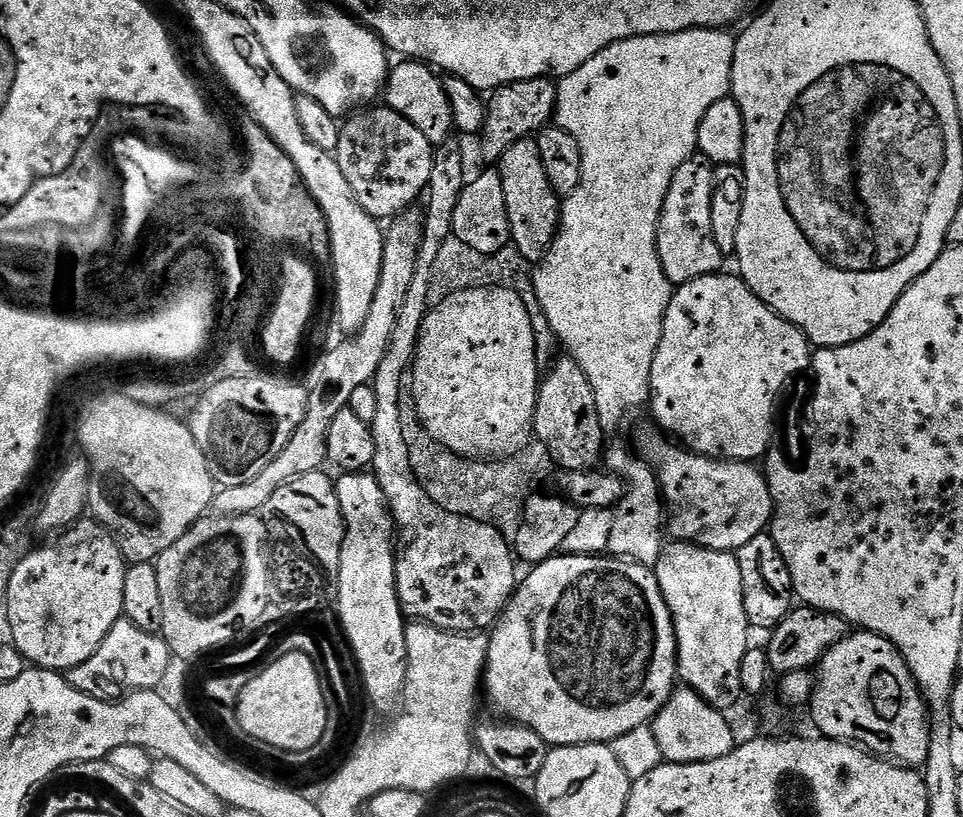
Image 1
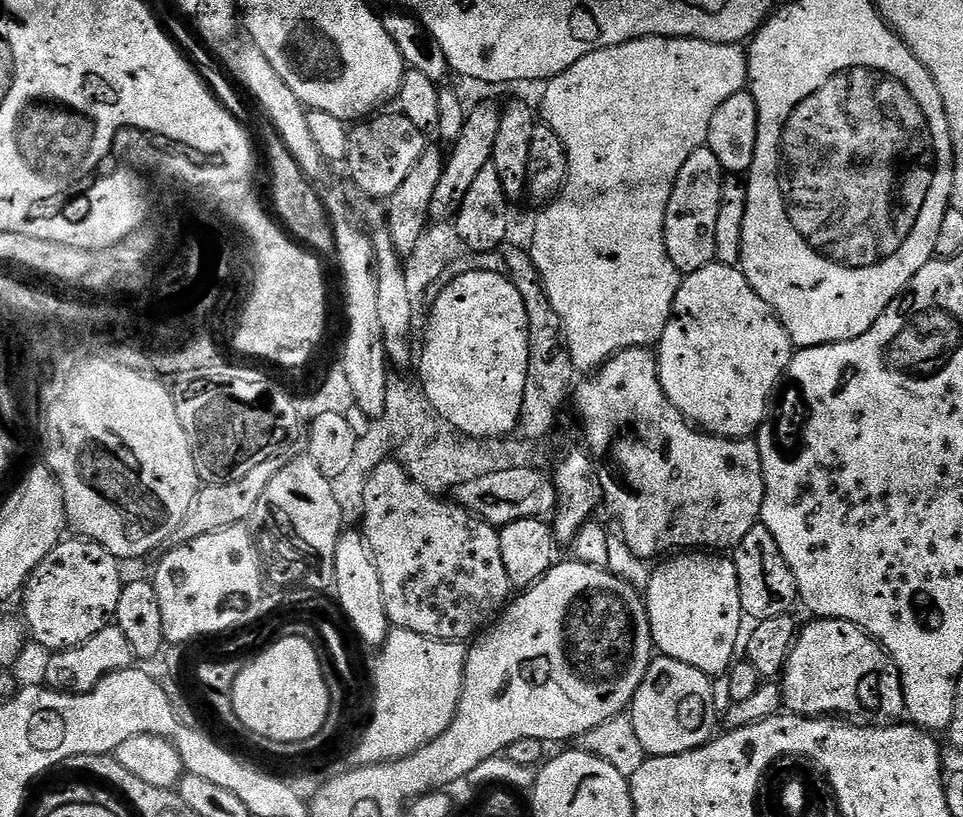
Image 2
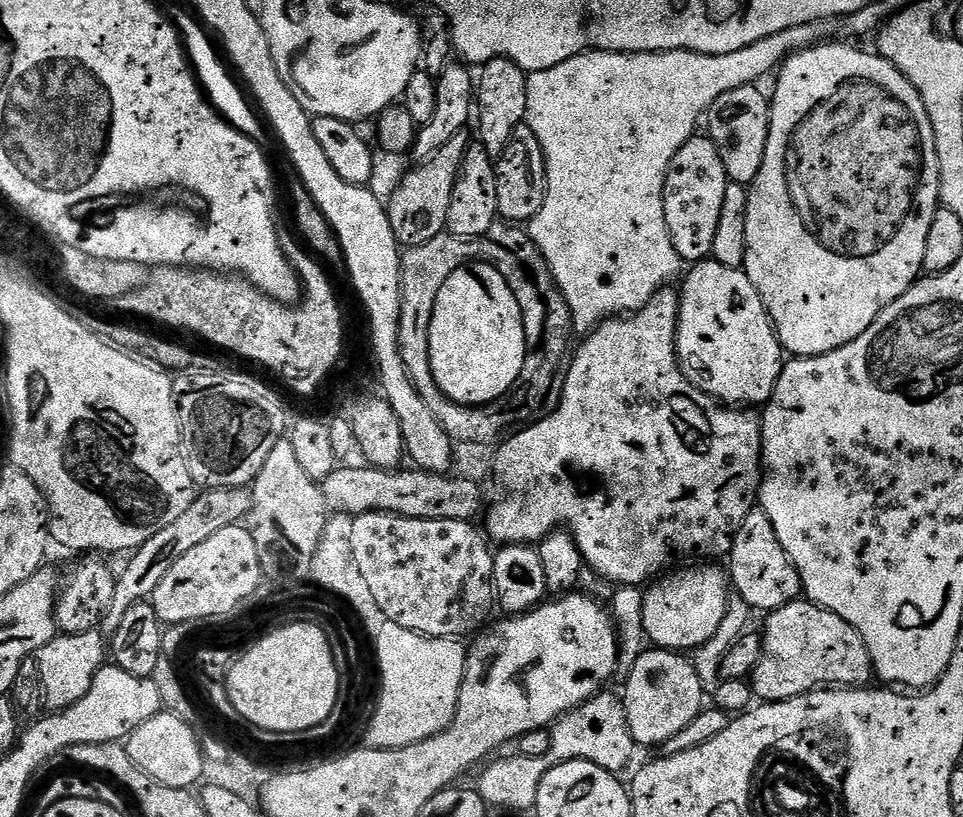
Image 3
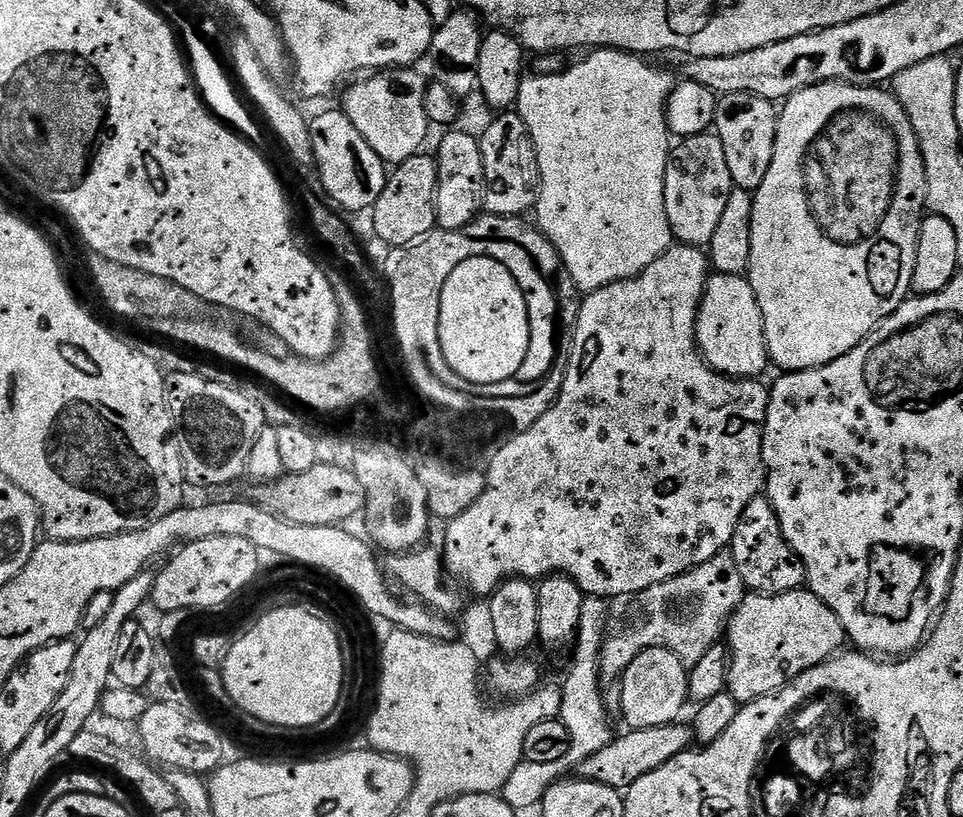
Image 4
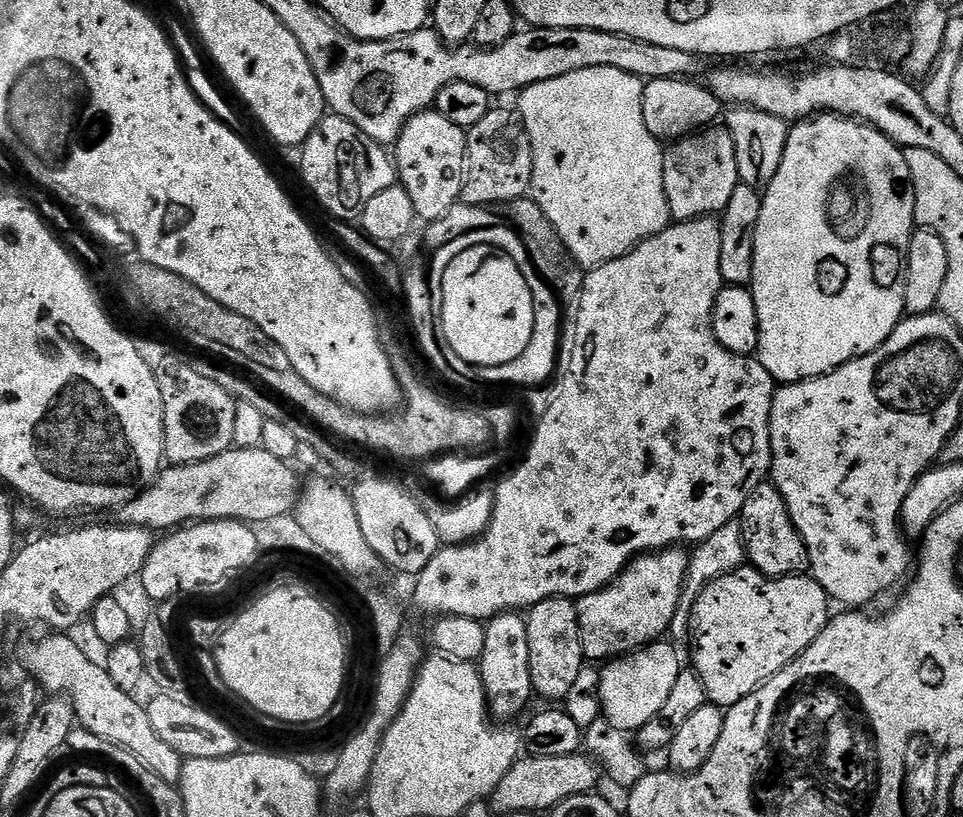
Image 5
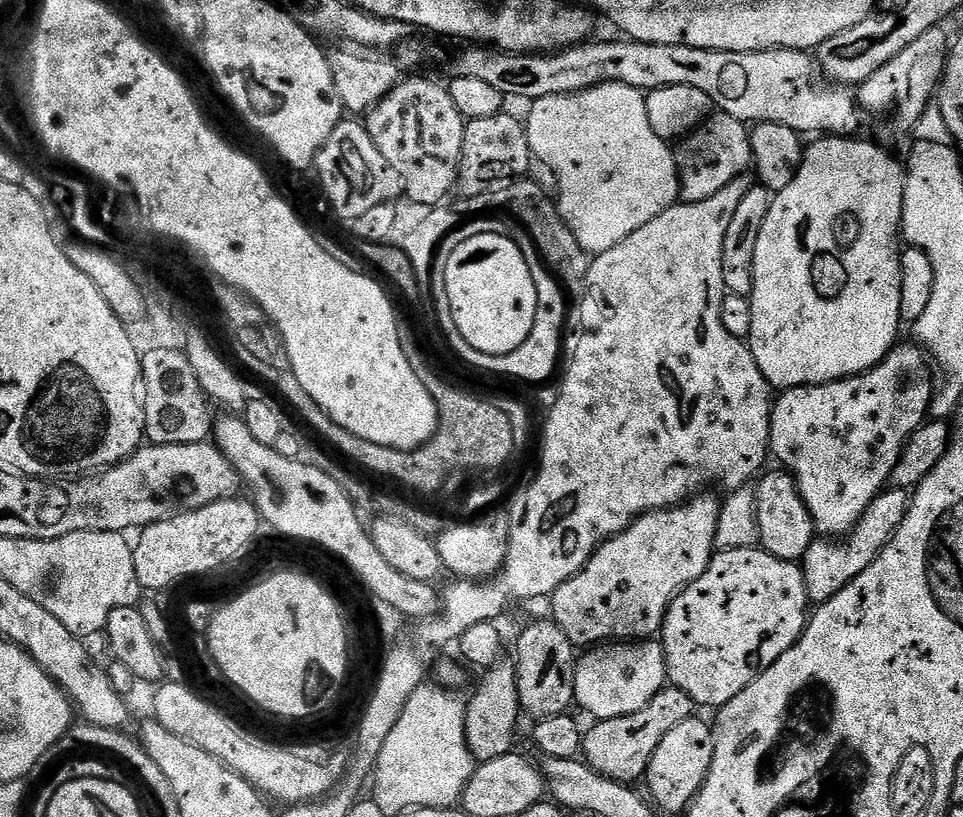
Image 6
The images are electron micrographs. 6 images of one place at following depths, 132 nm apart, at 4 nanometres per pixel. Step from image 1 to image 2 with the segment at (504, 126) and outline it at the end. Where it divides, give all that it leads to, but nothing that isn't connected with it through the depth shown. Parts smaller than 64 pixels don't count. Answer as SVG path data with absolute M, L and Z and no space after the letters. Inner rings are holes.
M480 104L473 112L471 109L467 113L464 133L455 145L456 153L452 157L450 155L447 157L442 178L438 178L438 190L434 190L431 215L433 221L451 221L459 204L464 201L465 194L470 190L470 186L474 186L474 178L478 178L478 174L482 174L484 167L492 163L501 123L502 108L496 104Z

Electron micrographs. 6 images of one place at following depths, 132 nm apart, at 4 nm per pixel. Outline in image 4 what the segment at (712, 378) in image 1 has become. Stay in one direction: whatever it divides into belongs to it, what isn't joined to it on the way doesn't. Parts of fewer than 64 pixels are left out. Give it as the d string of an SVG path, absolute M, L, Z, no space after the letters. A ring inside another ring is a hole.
M716 274L709 279L700 303L696 344L705 362L721 376L750 380L763 377L763 372L770 368L762 310L744 276Z

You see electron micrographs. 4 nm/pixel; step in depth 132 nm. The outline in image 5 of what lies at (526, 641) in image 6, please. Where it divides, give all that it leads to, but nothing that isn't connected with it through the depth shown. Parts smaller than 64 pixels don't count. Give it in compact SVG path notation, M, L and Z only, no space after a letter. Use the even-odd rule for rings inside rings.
M555 596L527 609L526 638L530 642L530 678L532 691L544 702L563 702L574 687L578 674L586 667L578 622L578 610L567 596Z

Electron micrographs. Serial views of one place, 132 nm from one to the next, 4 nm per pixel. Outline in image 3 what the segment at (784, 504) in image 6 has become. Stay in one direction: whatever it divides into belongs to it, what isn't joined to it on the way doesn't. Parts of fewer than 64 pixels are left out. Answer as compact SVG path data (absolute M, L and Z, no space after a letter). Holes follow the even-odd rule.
M759 506L753 508L750 514L746 514L746 522L742 522L734 538L734 546L726 563L735 595L741 596L749 609L756 611L757 608L761 614L767 614L786 606L791 600L801 599L798 570L790 562L786 550L782 550L782 542L778 542L778 534L774 534L770 518Z

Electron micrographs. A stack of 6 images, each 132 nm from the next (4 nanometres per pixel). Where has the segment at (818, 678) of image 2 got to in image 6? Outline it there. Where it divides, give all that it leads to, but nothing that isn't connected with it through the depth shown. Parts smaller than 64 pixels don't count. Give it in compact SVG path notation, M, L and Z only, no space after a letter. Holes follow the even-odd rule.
M763 548L717 551L712 565L670 606L658 639L664 645L671 687L690 694L703 708L718 710L730 698L738 698L754 678L762 675L786 650L800 641L810 619L810 601L803 567L791 560L779 560Z

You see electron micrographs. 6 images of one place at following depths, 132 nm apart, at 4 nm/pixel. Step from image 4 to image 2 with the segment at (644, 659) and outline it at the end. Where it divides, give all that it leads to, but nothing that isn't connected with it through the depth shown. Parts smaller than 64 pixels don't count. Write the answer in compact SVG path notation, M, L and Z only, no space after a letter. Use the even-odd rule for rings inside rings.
M657 655L653 659L648 677L640 687L640 693L632 699L630 715L634 722L634 730L638 730L638 738L642 738L642 746L649 757L677 756L695 748L701 748L717 735L716 719L718 713L714 706L713 681L710 676L686 662L676 661L672 657Z

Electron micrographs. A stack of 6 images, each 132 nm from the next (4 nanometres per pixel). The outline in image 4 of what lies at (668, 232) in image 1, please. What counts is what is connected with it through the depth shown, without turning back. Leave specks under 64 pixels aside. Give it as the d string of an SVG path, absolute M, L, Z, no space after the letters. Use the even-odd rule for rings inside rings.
M711 131L685 136L677 144L680 145L671 149L664 175L666 218L679 243L704 248L714 238L714 230L718 230L718 222L734 187L730 166L726 166L726 150L722 150L720 137Z

